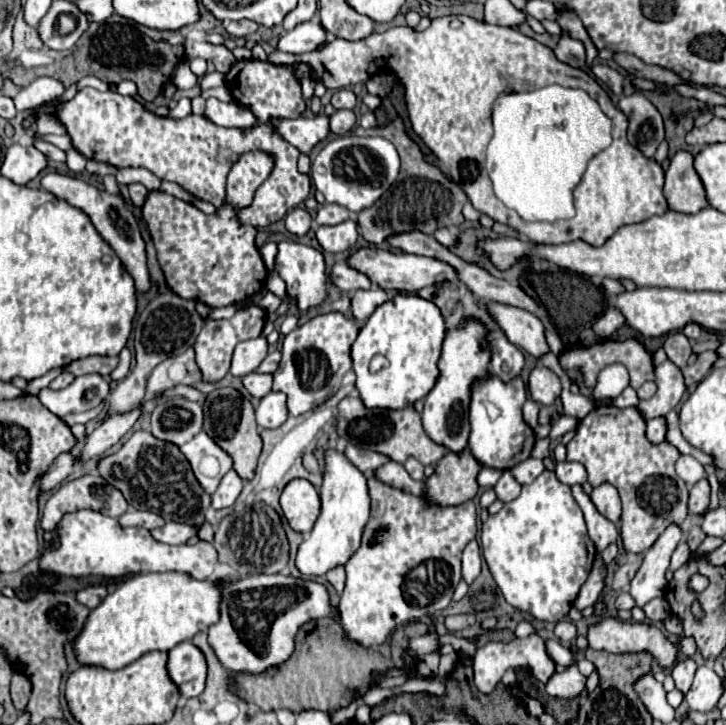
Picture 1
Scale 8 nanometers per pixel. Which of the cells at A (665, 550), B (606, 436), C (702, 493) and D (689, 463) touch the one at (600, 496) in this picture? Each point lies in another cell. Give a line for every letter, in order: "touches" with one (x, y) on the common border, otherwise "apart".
A: apart
B: touches (618, 496)
C: apart
D: apart

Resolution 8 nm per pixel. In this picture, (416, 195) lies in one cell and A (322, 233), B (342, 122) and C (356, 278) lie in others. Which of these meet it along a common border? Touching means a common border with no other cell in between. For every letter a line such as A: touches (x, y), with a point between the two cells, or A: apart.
A: touches (357, 225)
B: apart
C: apart

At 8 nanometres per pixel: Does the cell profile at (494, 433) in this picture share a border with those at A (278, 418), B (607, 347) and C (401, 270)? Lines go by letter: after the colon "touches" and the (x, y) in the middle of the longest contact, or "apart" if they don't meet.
A: apart
B: apart
C: apart

